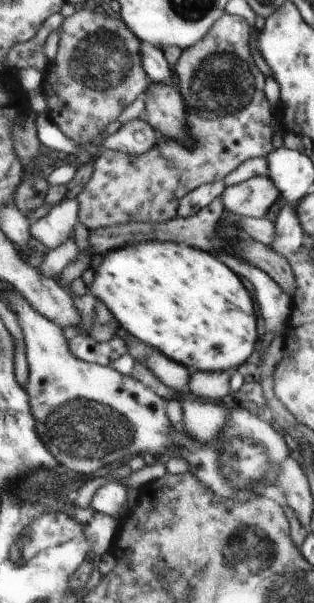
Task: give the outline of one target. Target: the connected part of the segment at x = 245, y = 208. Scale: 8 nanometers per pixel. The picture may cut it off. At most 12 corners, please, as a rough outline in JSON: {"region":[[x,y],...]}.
{"region":[[268,176],[225,187],[229,213],[264,218],[280,197]]}

